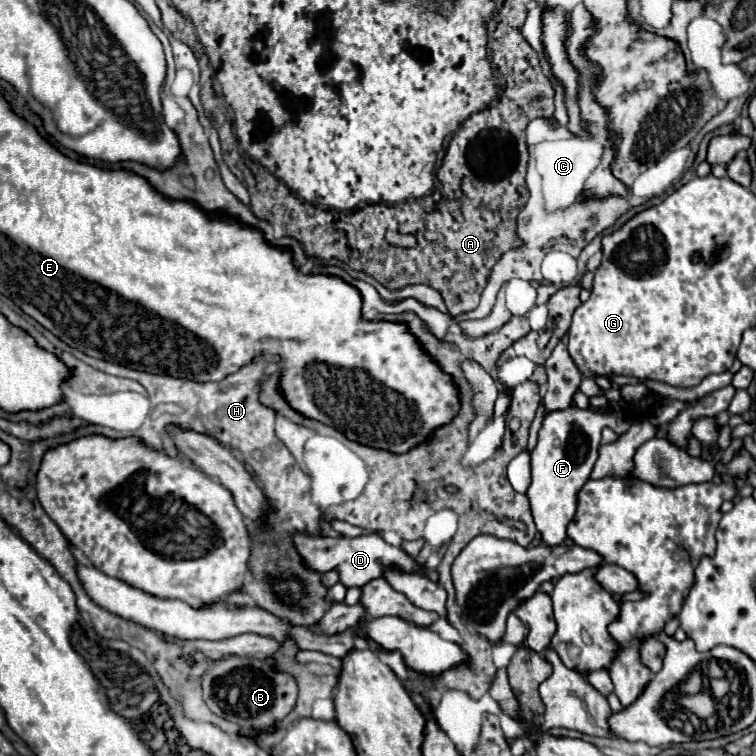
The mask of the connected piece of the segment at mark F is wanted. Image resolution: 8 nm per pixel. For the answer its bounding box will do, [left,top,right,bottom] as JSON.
[528,407,632,547]

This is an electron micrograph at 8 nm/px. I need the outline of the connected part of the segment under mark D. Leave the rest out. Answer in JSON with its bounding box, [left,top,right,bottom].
[296,535,438,587]

